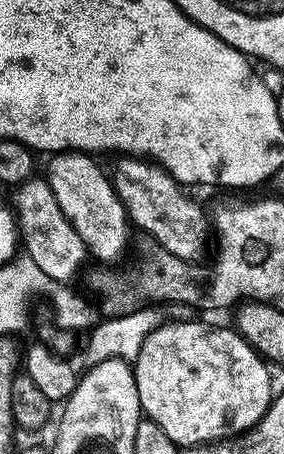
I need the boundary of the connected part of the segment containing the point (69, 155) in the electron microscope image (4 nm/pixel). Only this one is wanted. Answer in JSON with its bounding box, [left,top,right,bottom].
[46,152,129,262]

